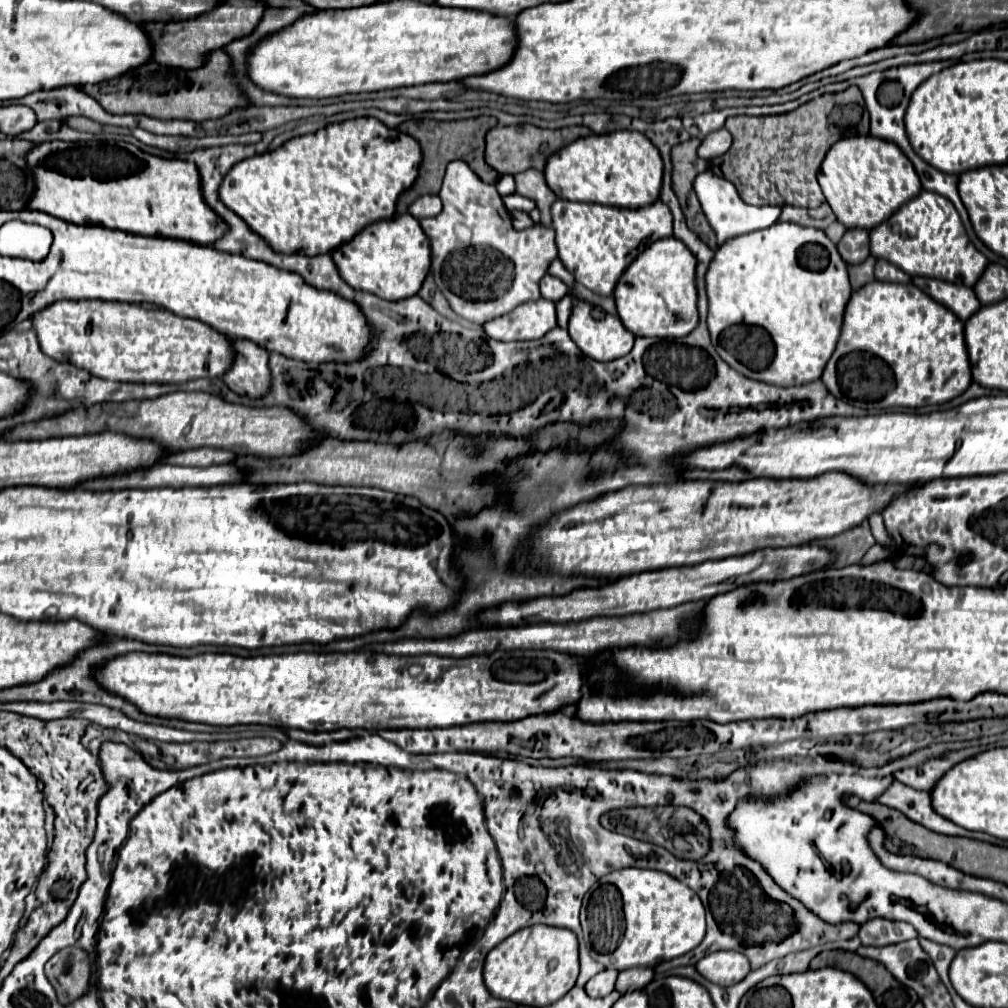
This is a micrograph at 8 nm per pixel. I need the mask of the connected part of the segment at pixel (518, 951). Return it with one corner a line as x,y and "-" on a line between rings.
534,925
516,931
488,953
484,965
484,983
498,999
530,1007
544,1007
564,997
576,985
578,971
576,935
562,927

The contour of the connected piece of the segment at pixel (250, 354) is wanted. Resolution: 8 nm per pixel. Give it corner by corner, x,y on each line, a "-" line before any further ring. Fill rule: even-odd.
234,339
236,359
230,371
222,377
224,383
238,395
252,399
264,397
272,389
272,375
268,367
268,351
252,341

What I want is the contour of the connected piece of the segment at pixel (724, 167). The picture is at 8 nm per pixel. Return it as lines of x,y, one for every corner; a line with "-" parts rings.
848,87
842,93
826,93
816,97
796,111
768,117
730,117
726,129
730,131
734,143
730,147
732,157
720,157
718,169
722,177
732,181
740,197
750,205
794,205
794,207
818,207
826,199
816,181
816,173
828,153
828,149
844,137
846,129
836,125
834,111
840,103
854,103
862,109
860,125
864,123
866,105
858,87

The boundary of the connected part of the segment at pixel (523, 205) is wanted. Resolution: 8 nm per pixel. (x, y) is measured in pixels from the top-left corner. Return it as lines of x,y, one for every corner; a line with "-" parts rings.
518,193
506,195
506,197
502,197
502,201
504,201
508,211
526,211
528,213
528,211
532,211
536,207
534,201
528,201
528,197
522,197

